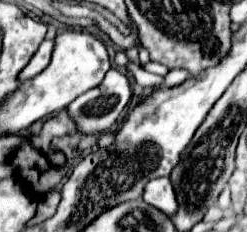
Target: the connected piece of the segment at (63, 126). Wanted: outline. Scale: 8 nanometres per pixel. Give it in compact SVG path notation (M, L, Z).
M61 110L61 112L57 112L55 116L51 116L51 118L43 124L41 134L35 136L35 146L37 146L41 152L45 152L45 148L49 148L49 144L51 144L51 140L53 140L55 136L63 136L63 134L67 134L67 132L75 132L75 122L67 116L65 110Z

